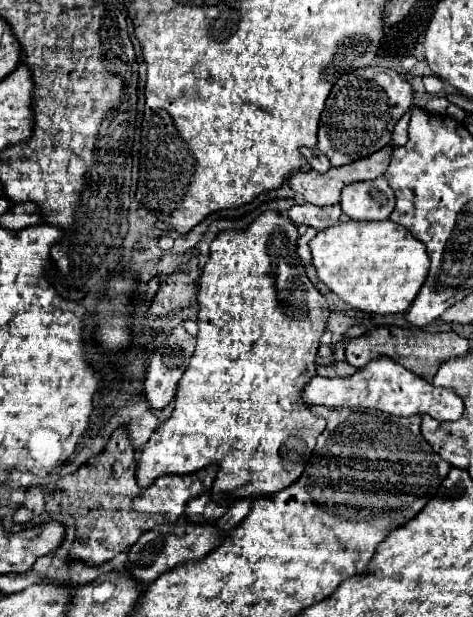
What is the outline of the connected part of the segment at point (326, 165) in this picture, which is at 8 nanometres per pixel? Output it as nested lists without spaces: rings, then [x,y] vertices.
[[[301,147],[299,151],[305,157],[305,161],[311,165],[311,169],[315,169],[319,173],[325,173],[325,171],[331,169],[331,163],[329,163],[329,159],[323,153],[319,153],[315,149],[309,149],[309,147]]]

